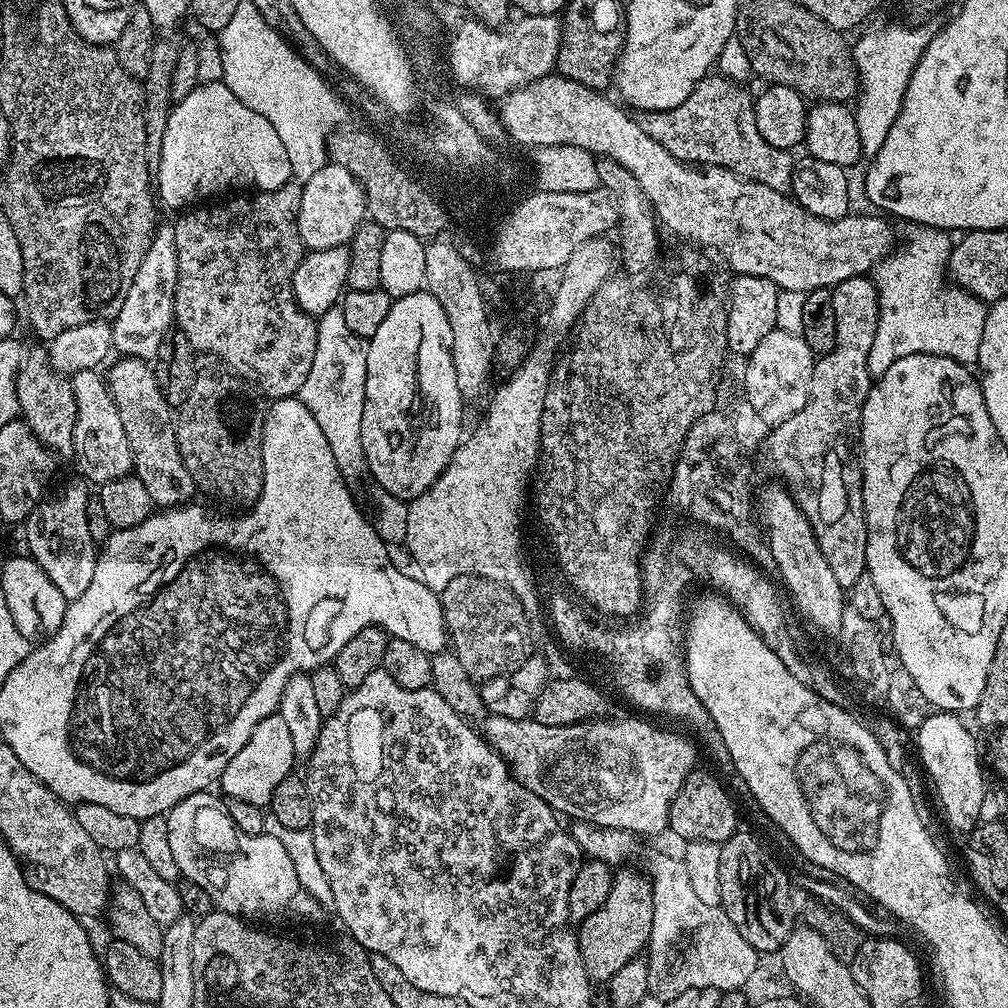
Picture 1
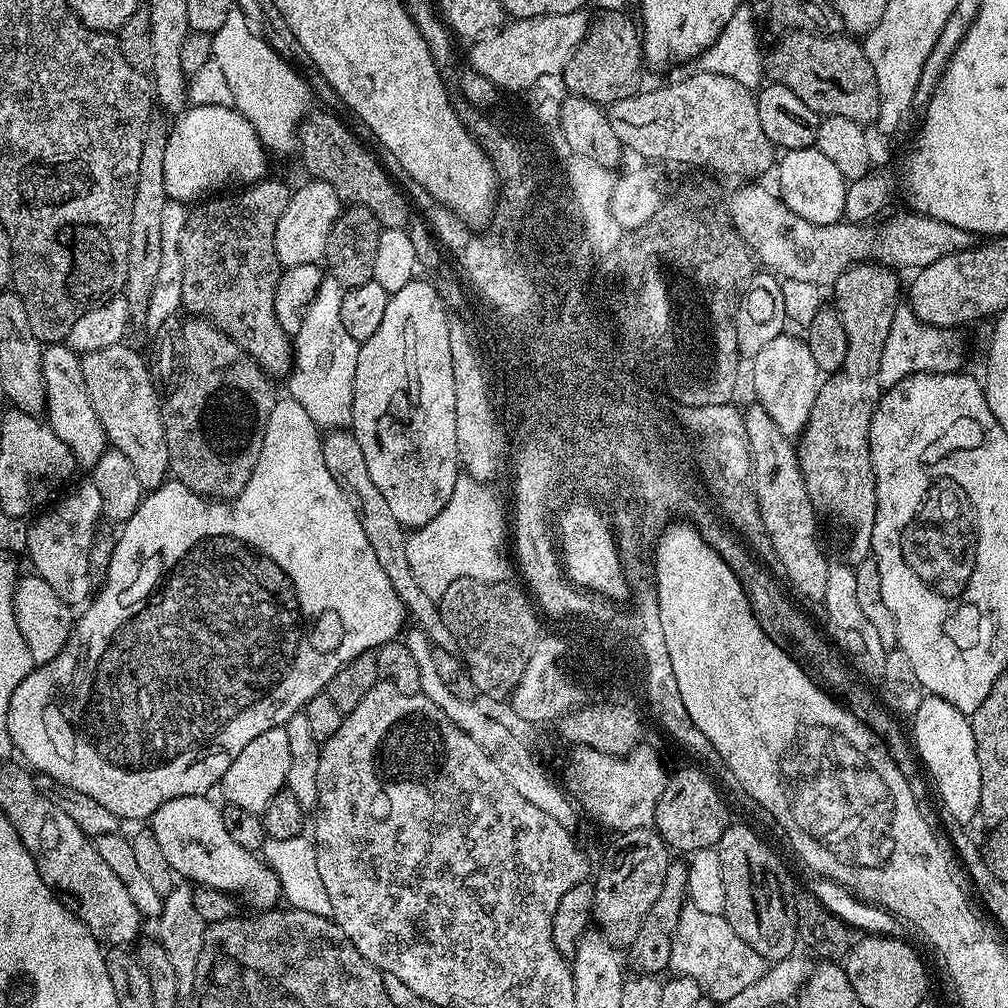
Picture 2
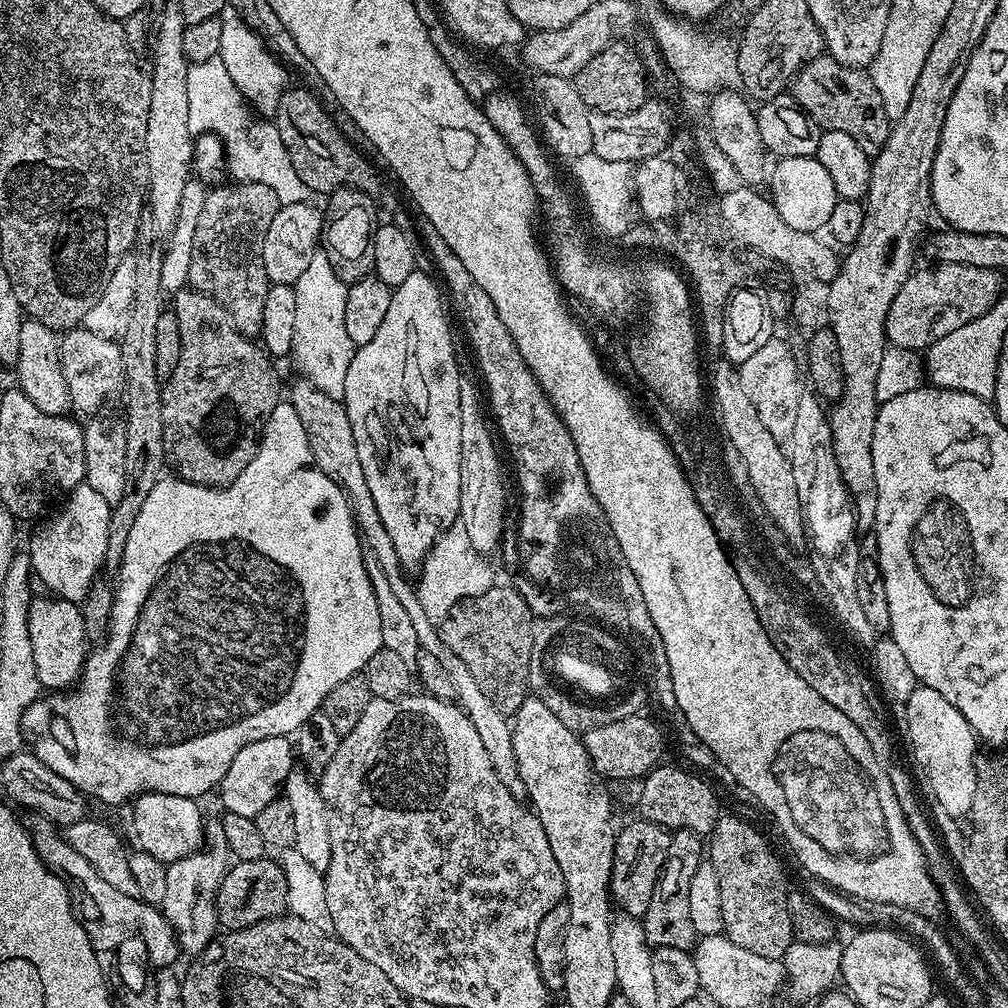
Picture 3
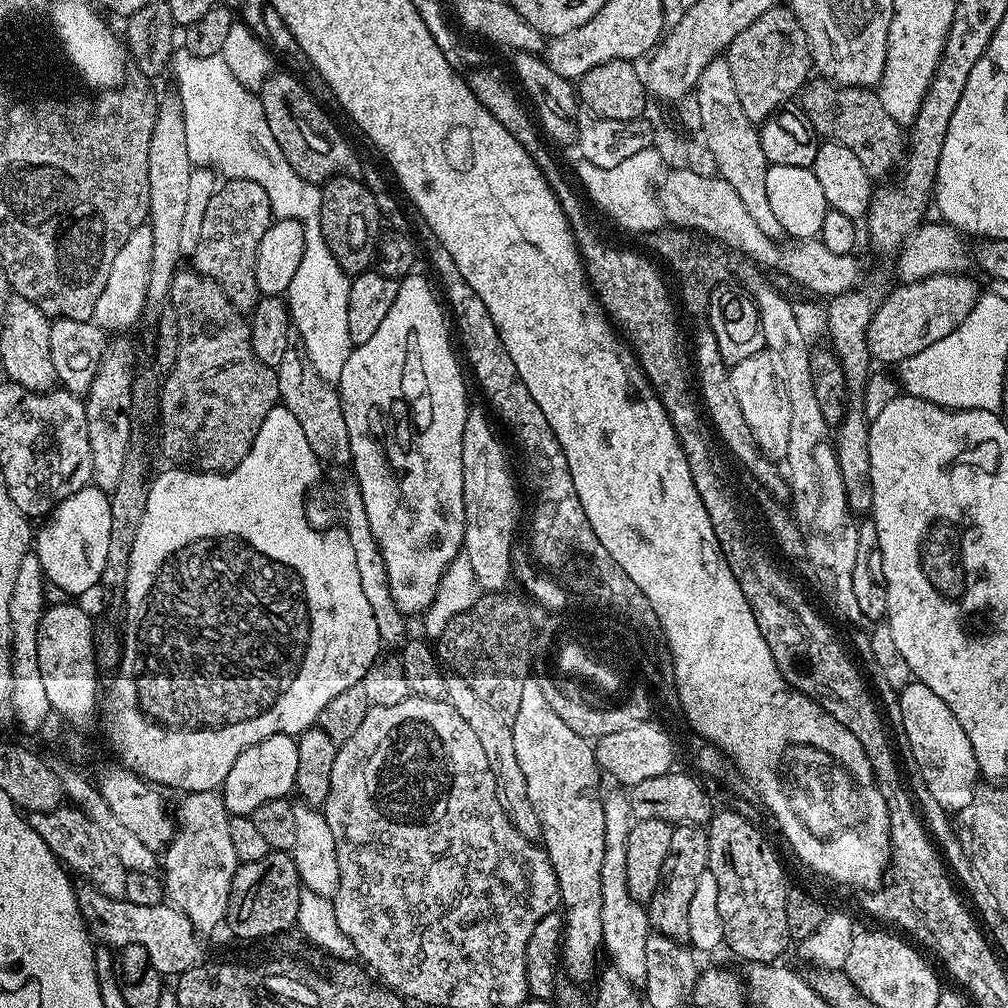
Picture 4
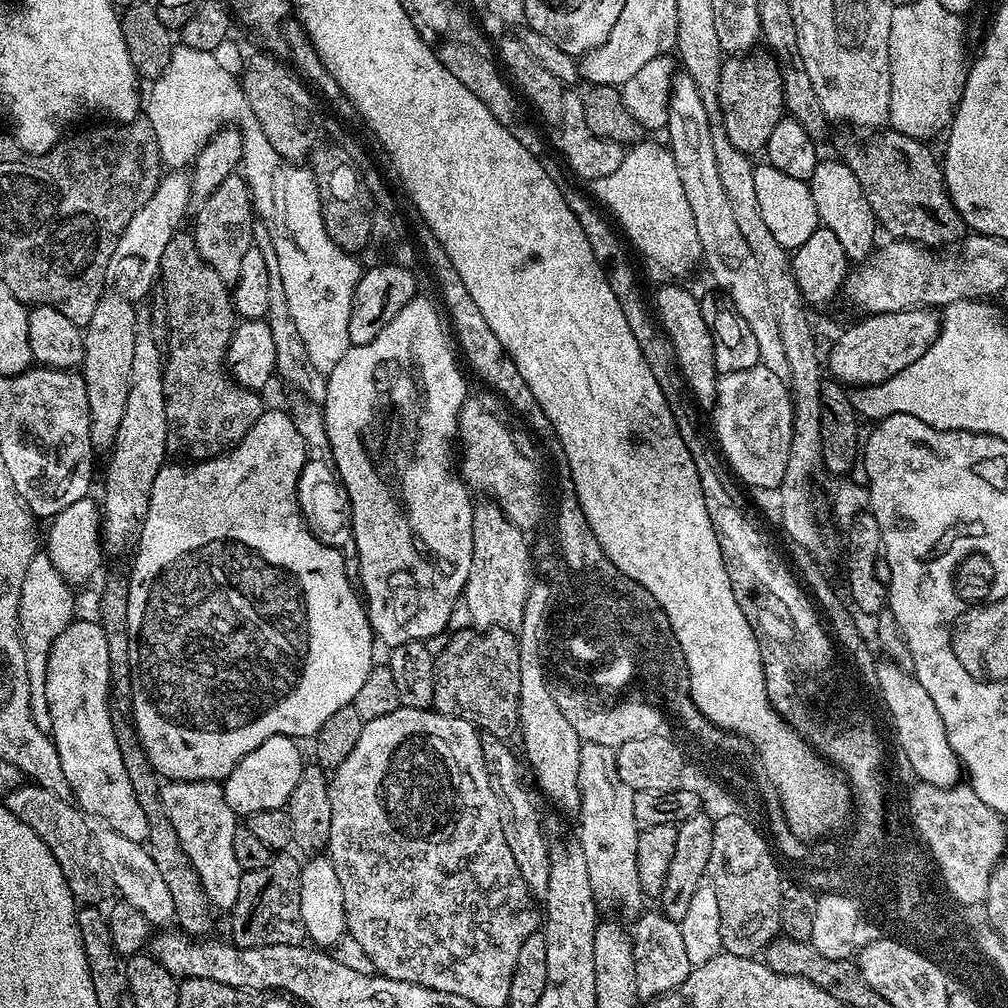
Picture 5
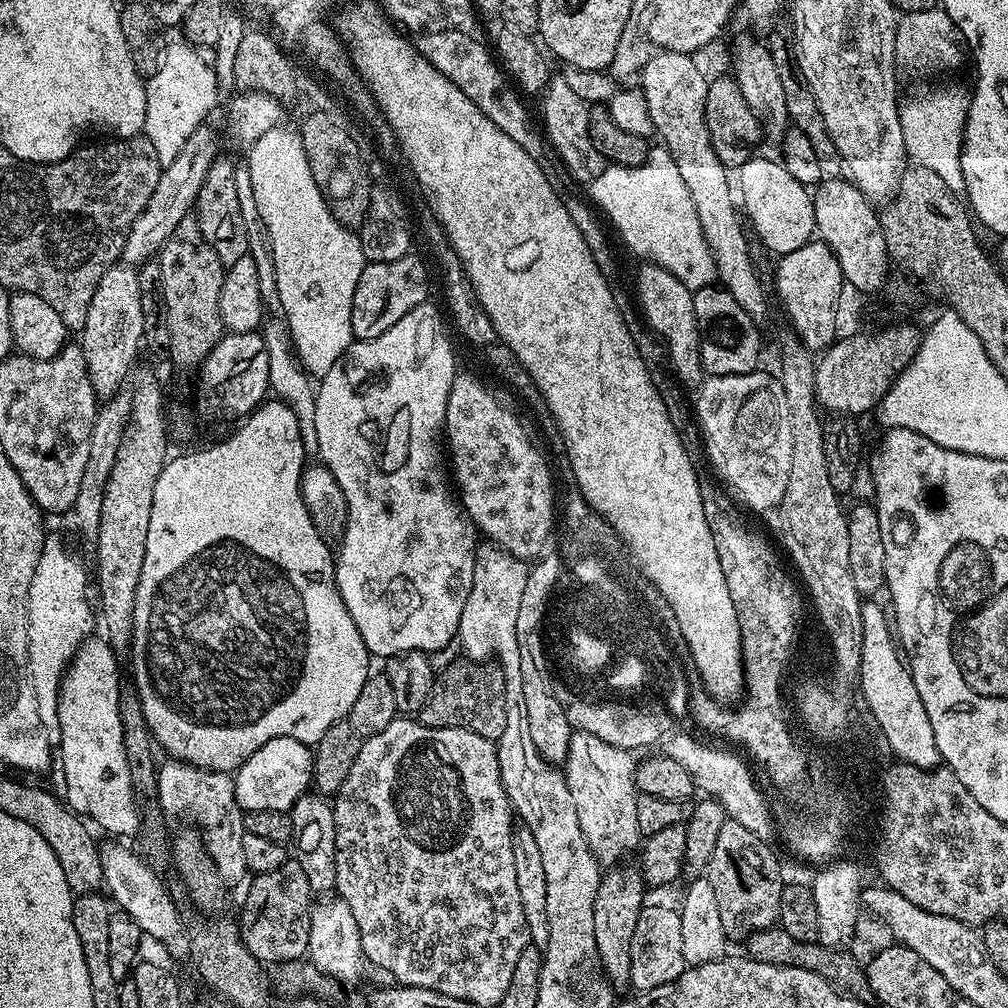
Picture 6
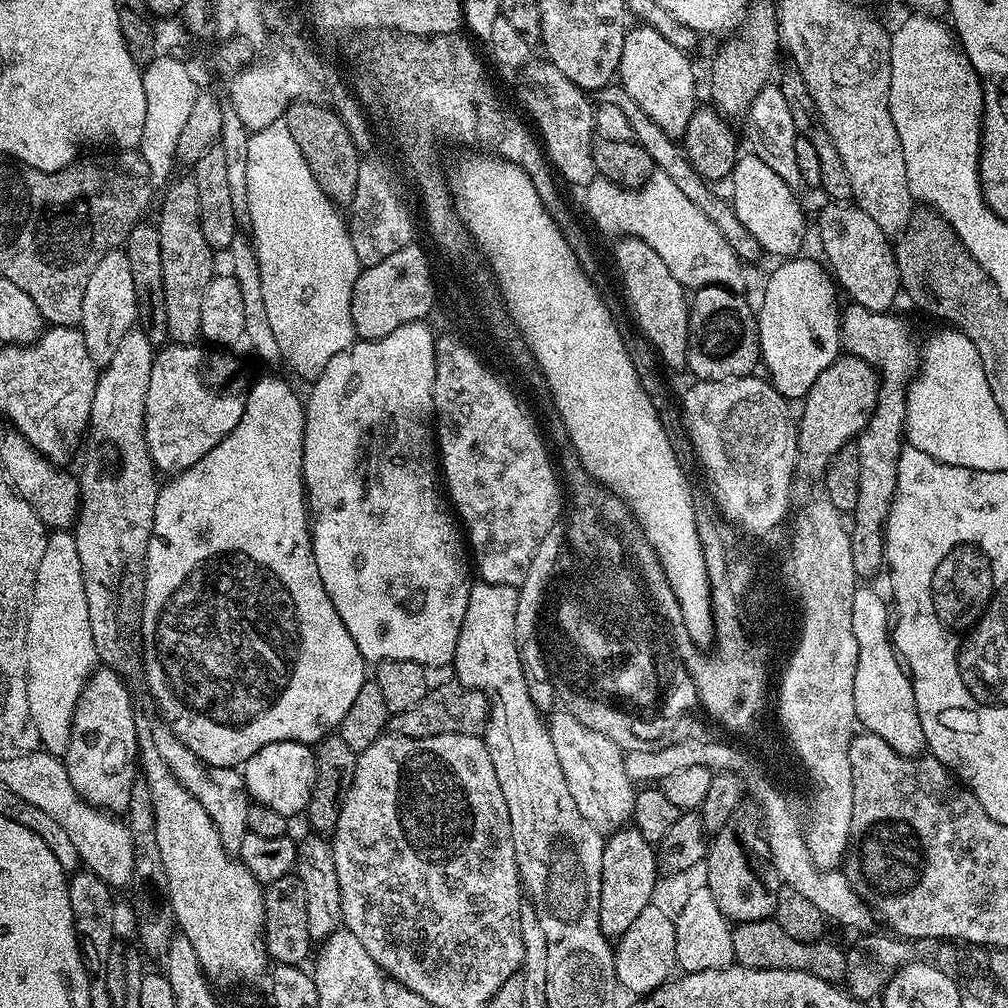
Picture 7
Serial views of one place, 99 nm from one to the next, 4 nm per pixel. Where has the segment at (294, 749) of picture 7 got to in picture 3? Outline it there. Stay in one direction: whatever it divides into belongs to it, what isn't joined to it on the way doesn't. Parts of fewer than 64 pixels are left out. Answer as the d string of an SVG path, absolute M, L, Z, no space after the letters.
M287 736L258 738L258 742L242 746L242 750L234 754L234 762L230 762L230 770L226 770L218 786L220 800L224 803L223 811L255 818L264 807L270 806L270 802L274 802L281 795L293 767L294 744Z

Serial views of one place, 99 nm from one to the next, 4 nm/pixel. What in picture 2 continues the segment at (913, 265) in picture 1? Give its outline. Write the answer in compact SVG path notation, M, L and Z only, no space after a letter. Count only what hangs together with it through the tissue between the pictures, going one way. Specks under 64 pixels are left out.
M897 307L894 322L890 322L890 334L886 334L886 347L882 350L882 362L878 369L878 386L882 390L894 387L898 382L919 372L958 372L964 364L964 340L954 328L939 328L924 324L911 307Z

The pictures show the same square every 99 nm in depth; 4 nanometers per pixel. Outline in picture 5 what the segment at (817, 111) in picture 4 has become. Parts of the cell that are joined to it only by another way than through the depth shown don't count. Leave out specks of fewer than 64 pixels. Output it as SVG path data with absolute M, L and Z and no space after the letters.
M884 130L873 136L876 137L873 138L872 144L846 145L842 159L850 166L850 170L854 170L866 194L866 202L870 202L870 210L876 216L877 225L883 231L885 228L890 234L889 237L910 240L933 250L943 249L940 248L943 244L959 245L966 235L966 225L954 202L948 197L948 187L944 185L944 170L937 153L935 156L925 141L915 140L901 132Z

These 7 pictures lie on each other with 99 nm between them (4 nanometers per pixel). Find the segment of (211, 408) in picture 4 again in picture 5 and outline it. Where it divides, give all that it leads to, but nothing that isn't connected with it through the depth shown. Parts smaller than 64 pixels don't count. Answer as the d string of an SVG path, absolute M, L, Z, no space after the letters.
M177 231L170 242L166 242L158 277L158 288L164 291L162 306L168 315L168 342L164 361L166 442L173 457L199 462L231 452L242 442L242 438L246 438L250 426L258 422L266 410L266 404L260 401L259 391L243 388L226 371L228 347L238 323L236 310L232 306L232 294L229 285L224 284L218 274L214 274L214 266L210 266L202 254L198 254L195 235L191 231L184 231Z

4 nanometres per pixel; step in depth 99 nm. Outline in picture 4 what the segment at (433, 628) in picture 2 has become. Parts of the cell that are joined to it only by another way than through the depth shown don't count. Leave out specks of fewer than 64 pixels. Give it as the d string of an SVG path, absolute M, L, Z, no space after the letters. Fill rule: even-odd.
M289 335L286 354L282 354L282 362L275 370L280 404L286 410L290 410L294 418L298 418L298 426L302 426L306 433L306 442L310 442L310 450L314 450L316 457L325 465L351 465L350 434L346 434L340 393L334 387L333 381L322 378L322 374L314 370L314 362L310 362L299 336ZM467 682L449 683L446 699L454 710L458 710L458 714L462 714L462 718L466 718L470 730L474 730L475 736L478 737L478 743L482 745L482 751L486 754L486 762L490 762L490 774L494 774L500 801L504 809L508 811L508 817L512 820L513 826L524 836L539 837L538 814L534 814L534 806L530 806L530 794L526 791L526 778L522 774L522 765L518 763L514 751L514 734L511 723L500 717L494 710L490 710L488 703L481 699L472 689L471 684Z

